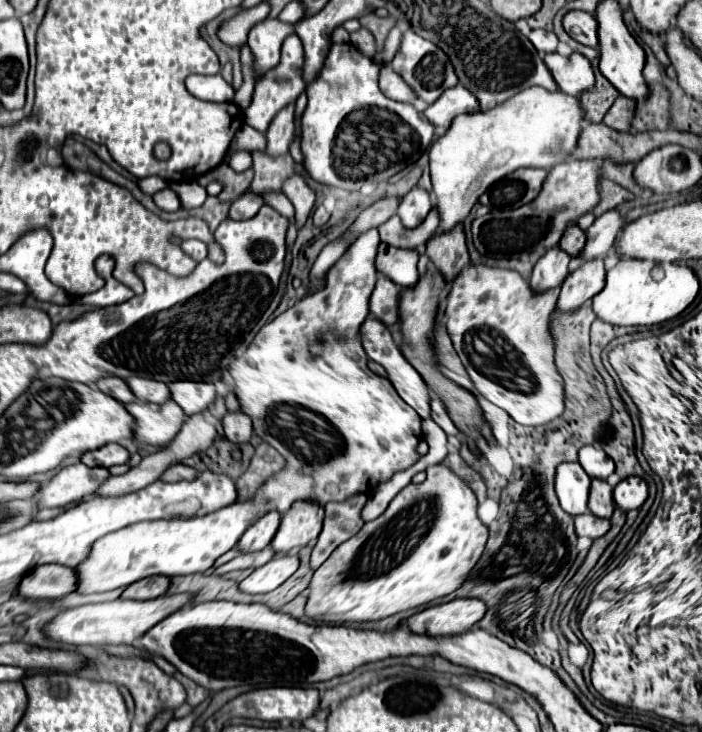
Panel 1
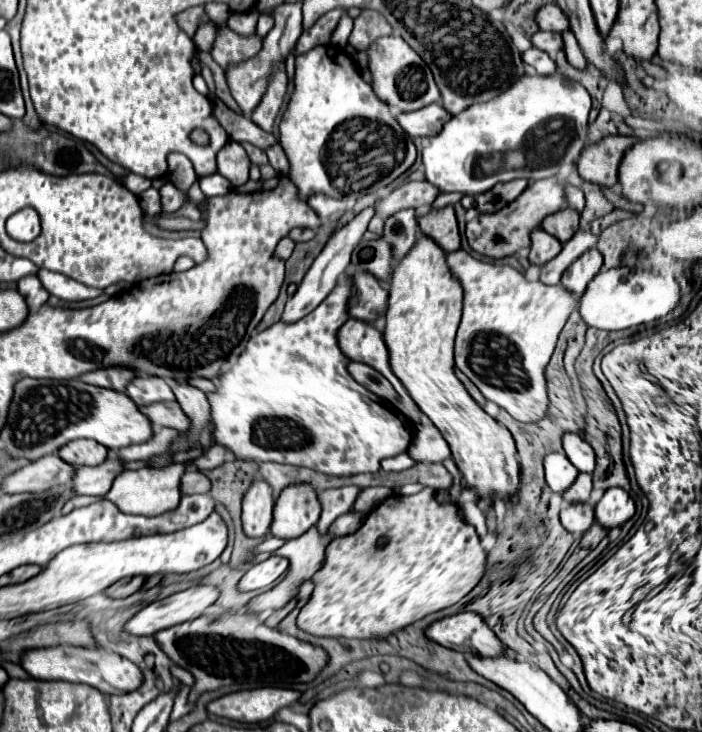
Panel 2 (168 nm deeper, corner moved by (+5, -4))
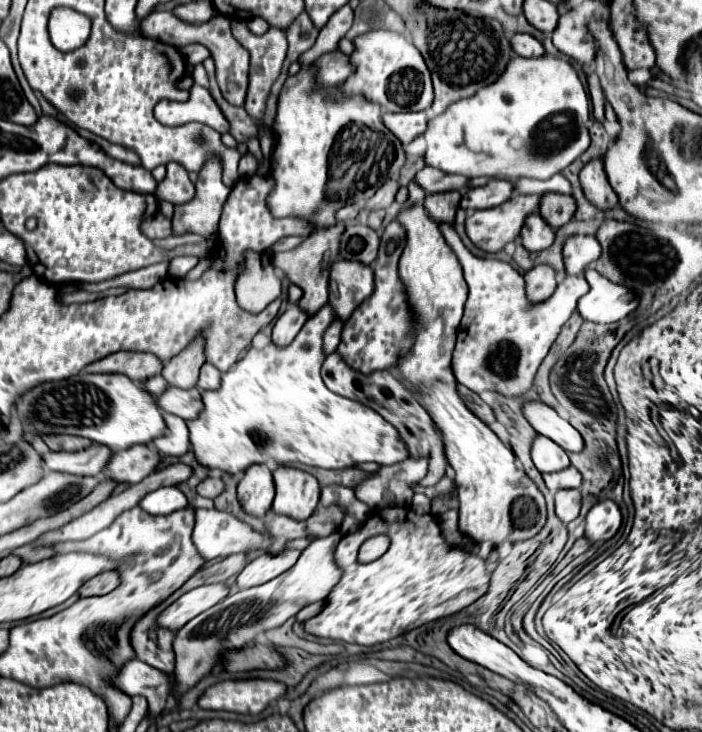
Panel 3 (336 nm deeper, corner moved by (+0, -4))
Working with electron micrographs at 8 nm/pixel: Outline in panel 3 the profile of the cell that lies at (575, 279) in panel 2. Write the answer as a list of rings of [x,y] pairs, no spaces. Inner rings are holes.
[[[571,235],[565,239],[561,253],[567,273],[581,275],[601,255],[601,247],[593,235]]]

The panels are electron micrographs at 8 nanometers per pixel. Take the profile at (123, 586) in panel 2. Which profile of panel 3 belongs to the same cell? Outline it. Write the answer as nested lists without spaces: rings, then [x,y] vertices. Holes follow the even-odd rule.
[[[105,571],[105,573],[101,573],[101,575],[95,575],[95,577],[87,579],[87,581],[79,587],[77,595],[81,595],[81,597],[105,595],[105,593],[113,591],[117,585],[119,585],[117,573],[115,573],[115,571]]]

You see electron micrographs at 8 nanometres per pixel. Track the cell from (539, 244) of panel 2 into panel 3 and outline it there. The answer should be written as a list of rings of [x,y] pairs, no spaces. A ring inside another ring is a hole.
[[[531,213],[525,219],[525,227],[521,229],[521,243],[529,251],[547,249],[553,243],[553,229],[545,219],[539,217],[539,213]]]

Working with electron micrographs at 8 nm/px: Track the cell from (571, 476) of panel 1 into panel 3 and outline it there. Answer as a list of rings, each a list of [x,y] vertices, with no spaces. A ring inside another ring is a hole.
[[[537,435],[531,443],[531,461],[541,473],[549,473],[549,471],[553,473],[569,467],[567,453],[557,443],[553,443],[543,435]]]

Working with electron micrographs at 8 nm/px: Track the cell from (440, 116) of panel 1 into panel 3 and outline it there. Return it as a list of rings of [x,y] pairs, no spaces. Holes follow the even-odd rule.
[[[383,113],[383,125],[403,143],[411,143],[427,129],[427,115],[421,113]]]

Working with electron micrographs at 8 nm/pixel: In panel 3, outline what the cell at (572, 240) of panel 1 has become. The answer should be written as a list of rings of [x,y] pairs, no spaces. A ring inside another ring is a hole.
[[[553,191],[545,193],[545,195],[541,195],[539,213],[553,229],[557,229],[573,217],[575,199],[571,195],[563,195],[563,193],[553,193]]]

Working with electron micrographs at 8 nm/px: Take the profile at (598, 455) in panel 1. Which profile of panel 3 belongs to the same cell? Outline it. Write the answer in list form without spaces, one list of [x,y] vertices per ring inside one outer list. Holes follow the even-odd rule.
[[[525,401],[523,403],[523,417],[529,421],[529,425],[549,437],[551,441],[555,441],[559,447],[563,447],[569,453],[577,453],[583,447],[583,439],[577,433],[577,429],[573,429],[569,425],[569,421],[561,419],[549,405],[545,405],[543,401]]]

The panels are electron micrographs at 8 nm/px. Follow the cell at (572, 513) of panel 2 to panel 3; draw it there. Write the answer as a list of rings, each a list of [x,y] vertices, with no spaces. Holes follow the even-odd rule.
[[[559,489],[555,493],[555,513],[563,523],[573,521],[581,509],[579,489]]]

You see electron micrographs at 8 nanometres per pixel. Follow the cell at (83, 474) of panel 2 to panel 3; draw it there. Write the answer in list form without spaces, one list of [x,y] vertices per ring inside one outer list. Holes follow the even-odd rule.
[[[133,445],[121,453],[113,453],[105,467],[105,477],[113,477],[119,483],[139,483],[161,463],[161,453],[153,445]]]

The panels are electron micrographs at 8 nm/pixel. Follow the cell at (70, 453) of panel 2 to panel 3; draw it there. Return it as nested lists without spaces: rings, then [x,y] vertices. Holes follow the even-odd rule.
[[[41,435],[41,439],[51,451],[79,451],[91,445],[91,441],[73,435]]]

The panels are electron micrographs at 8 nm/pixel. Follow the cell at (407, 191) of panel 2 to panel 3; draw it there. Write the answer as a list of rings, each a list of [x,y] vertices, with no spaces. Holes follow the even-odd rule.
[[[423,167],[417,173],[417,183],[427,191],[427,193],[441,193],[441,191],[461,191],[469,185],[469,177],[465,175],[455,175],[455,173],[445,173],[433,167]]]

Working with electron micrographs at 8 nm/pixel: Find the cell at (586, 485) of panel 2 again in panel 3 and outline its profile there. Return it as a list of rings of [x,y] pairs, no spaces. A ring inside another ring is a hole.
[[[573,467],[555,471],[555,473],[541,473],[541,477],[551,493],[555,493],[557,489],[573,489],[581,485],[581,473],[577,473],[577,469]]]

